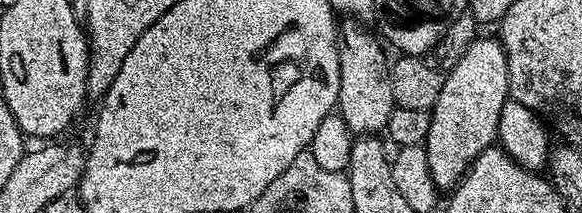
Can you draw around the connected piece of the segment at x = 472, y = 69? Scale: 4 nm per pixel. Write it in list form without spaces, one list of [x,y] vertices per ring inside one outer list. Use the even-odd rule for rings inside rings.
[[[485,36],[474,40],[472,46],[468,46],[464,58],[460,58],[460,62],[456,62],[456,66],[450,72],[445,73],[440,98],[436,98],[430,112],[430,125],[424,147],[430,173],[439,190],[453,189],[469,172],[470,165],[473,164],[475,158],[498,140],[498,122],[501,110],[510,95],[510,71],[501,39],[494,37],[493,40],[492,37]]]

